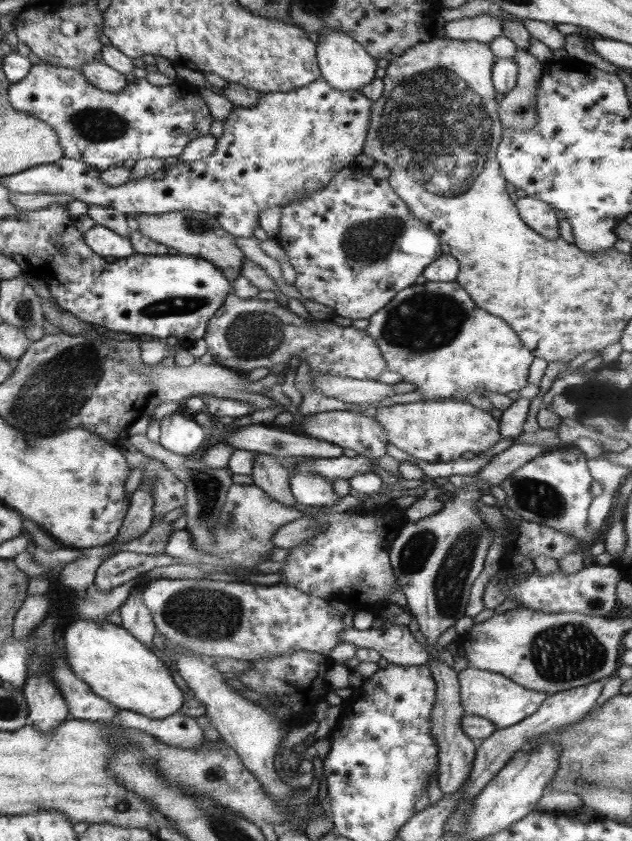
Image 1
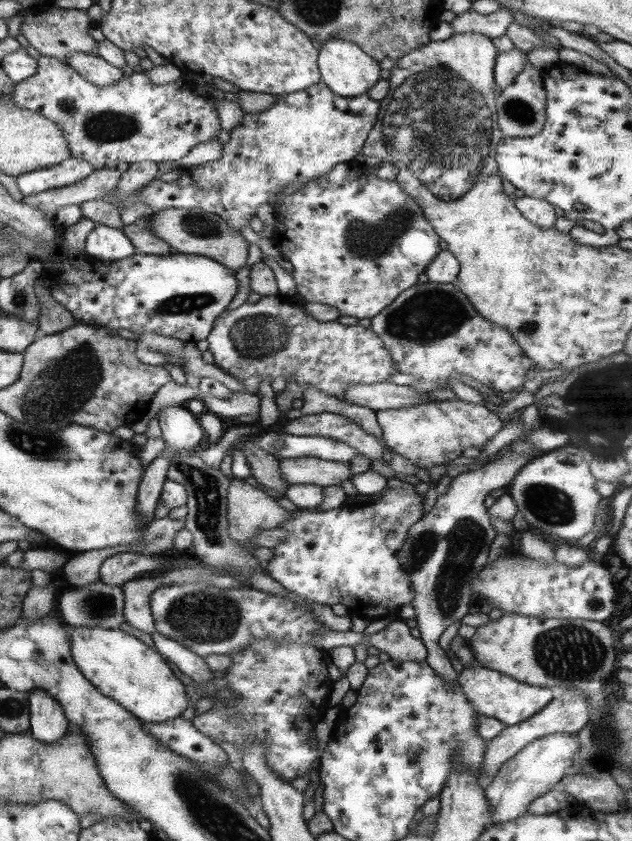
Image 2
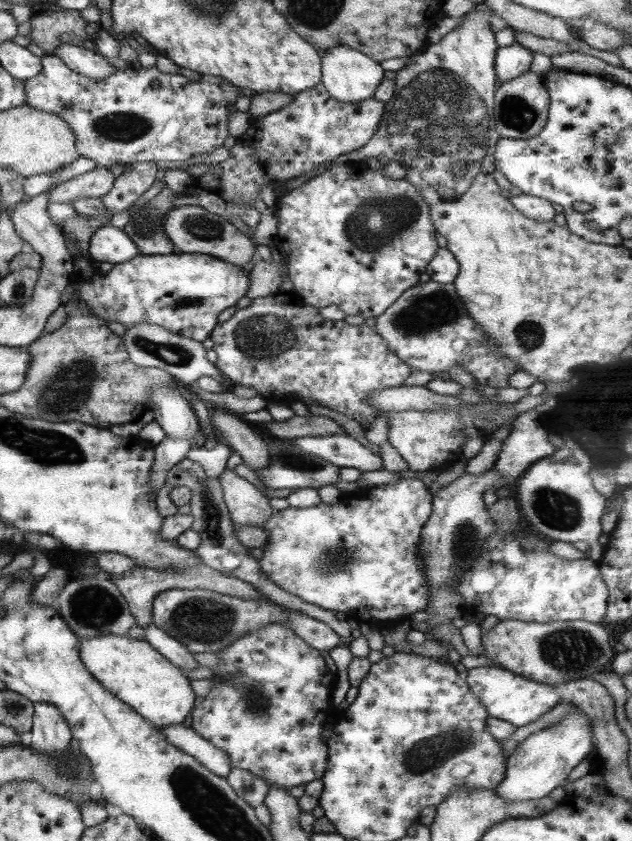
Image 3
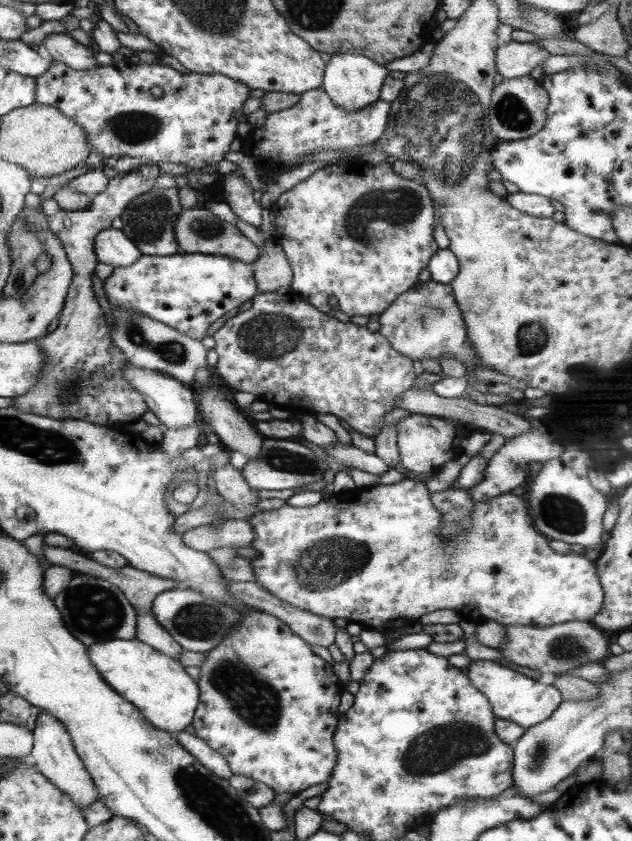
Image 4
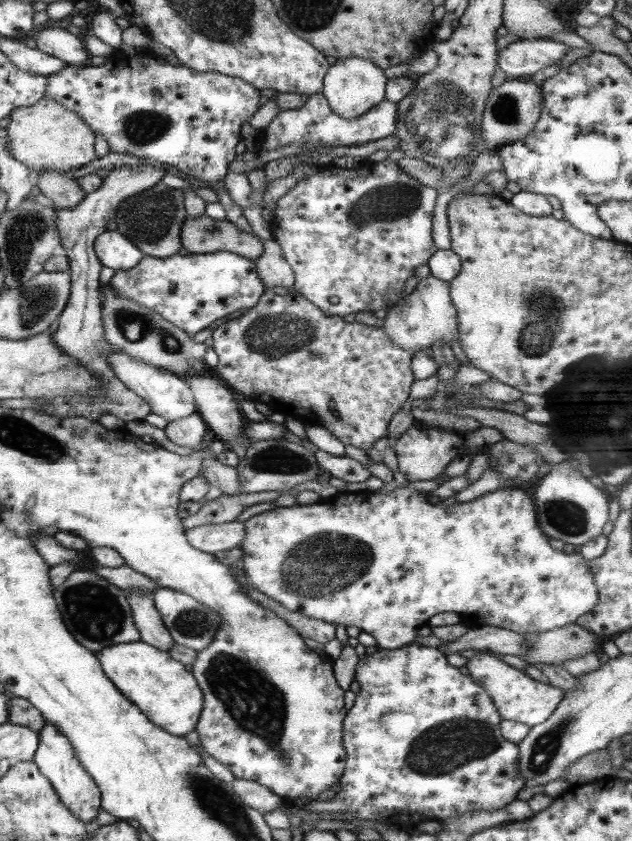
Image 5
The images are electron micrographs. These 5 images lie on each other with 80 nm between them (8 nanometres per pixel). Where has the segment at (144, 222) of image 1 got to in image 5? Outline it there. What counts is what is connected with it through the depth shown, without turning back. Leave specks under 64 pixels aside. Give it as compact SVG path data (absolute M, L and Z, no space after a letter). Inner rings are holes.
M205 213L197 217L186 214L180 226L179 238L181 246L191 254L224 250L255 261L263 252L257 237L241 232L225 219L213 220Z

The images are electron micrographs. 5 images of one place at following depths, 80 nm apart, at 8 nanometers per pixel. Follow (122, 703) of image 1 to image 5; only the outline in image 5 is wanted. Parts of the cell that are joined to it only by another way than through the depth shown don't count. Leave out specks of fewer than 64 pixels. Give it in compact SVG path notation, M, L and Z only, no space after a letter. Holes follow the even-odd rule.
M141 641L124 642L101 648L95 654L105 676L155 726L172 735L182 736L194 730L203 693L193 675L173 660L167 651L157 650Z

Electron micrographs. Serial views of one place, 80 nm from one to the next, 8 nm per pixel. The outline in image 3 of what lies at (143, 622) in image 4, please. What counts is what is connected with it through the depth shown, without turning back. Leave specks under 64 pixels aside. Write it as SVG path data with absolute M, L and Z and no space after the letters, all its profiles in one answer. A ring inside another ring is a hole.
M152 623L147 626L141 626L144 629L145 641L147 641L163 658L172 662L179 669L186 672L197 668L198 664L195 662L193 653L190 653L185 646L159 630Z

